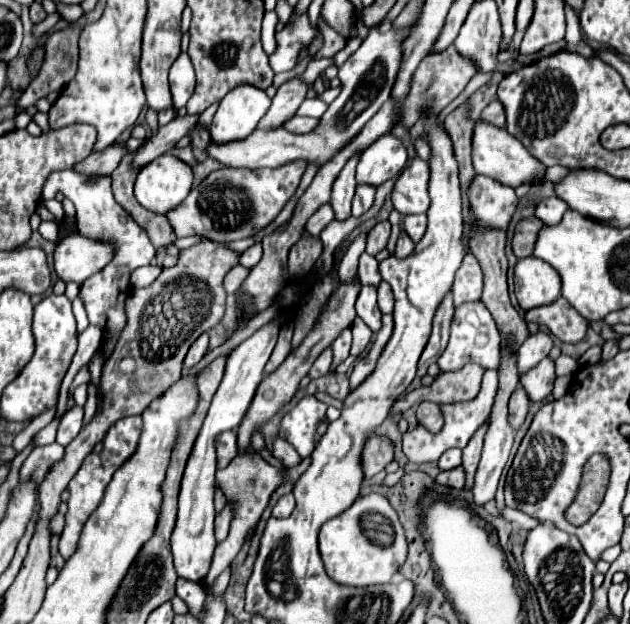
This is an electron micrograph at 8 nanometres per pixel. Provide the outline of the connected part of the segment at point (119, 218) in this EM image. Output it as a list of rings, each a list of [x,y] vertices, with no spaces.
[[[63,169],[63,171],[51,173],[43,185],[43,199],[53,199],[55,193],[61,193],[73,201],[77,209],[77,221],[81,227],[79,231],[81,235],[93,237],[93,239],[111,239],[117,249],[113,261],[81,285],[81,297],[83,297],[83,303],[89,315],[89,323],[105,329],[103,347],[105,347],[105,357],[109,357],[109,353],[113,351],[113,345],[117,343],[121,329],[125,327],[125,299],[129,295],[129,277],[137,267],[149,265],[157,249],[149,241],[149,235],[145,233],[145,229],[139,227],[131,219],[131,215],[111,195],[111,177],[107,175],[89,177],[89,175],[77,173],[75,169]]]

